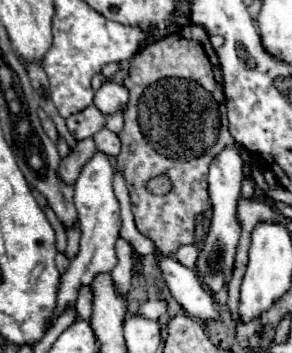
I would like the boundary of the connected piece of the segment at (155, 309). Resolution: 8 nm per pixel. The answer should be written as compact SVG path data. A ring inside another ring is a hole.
M148 300L144 302L136 316L142 316L142 318L148 318L148 320L156 320L158 316L162 316L166 312L166 302L158 302L158 300Z

